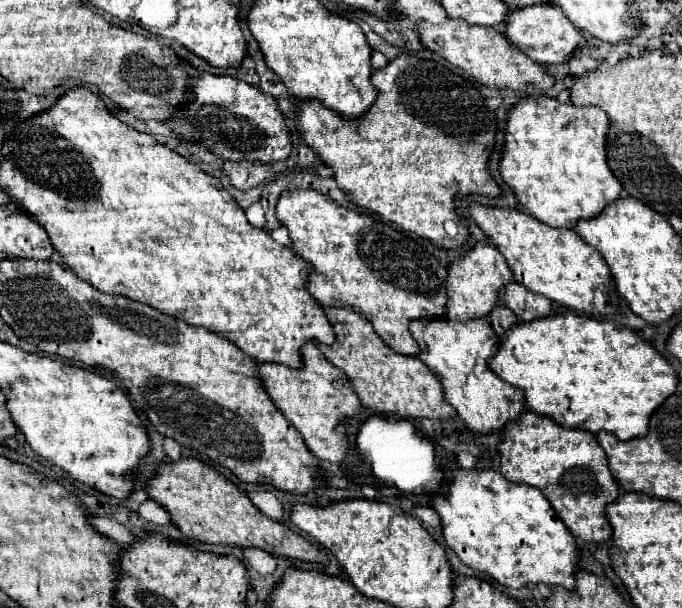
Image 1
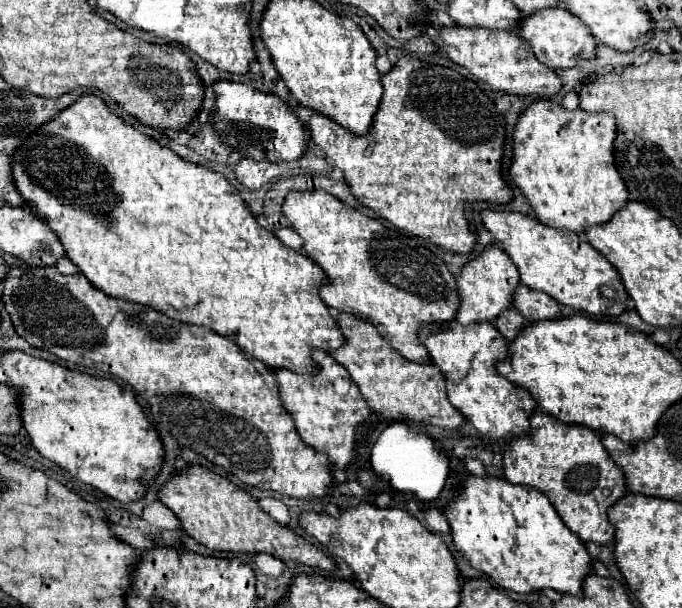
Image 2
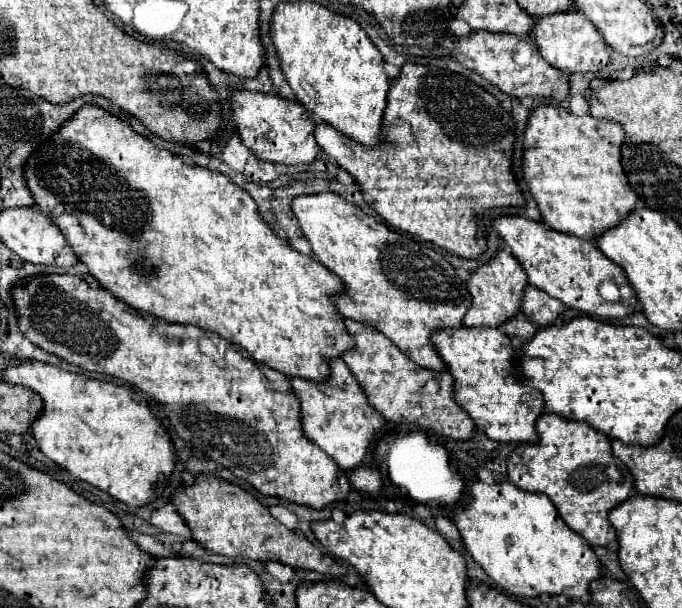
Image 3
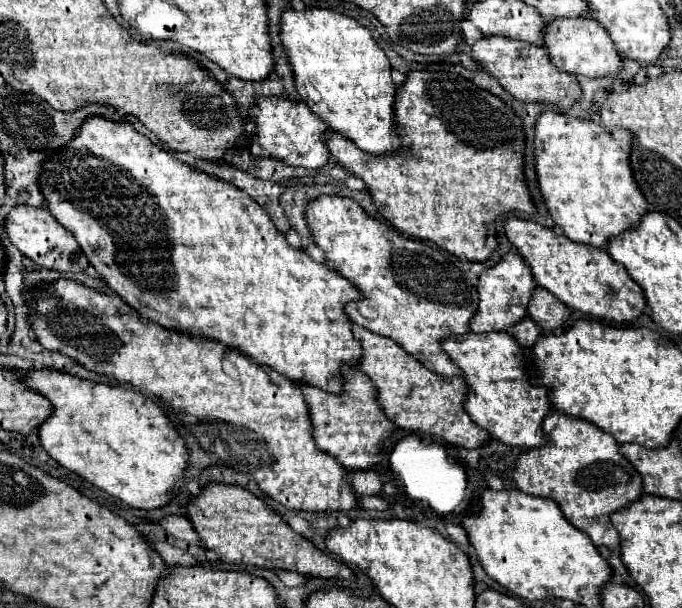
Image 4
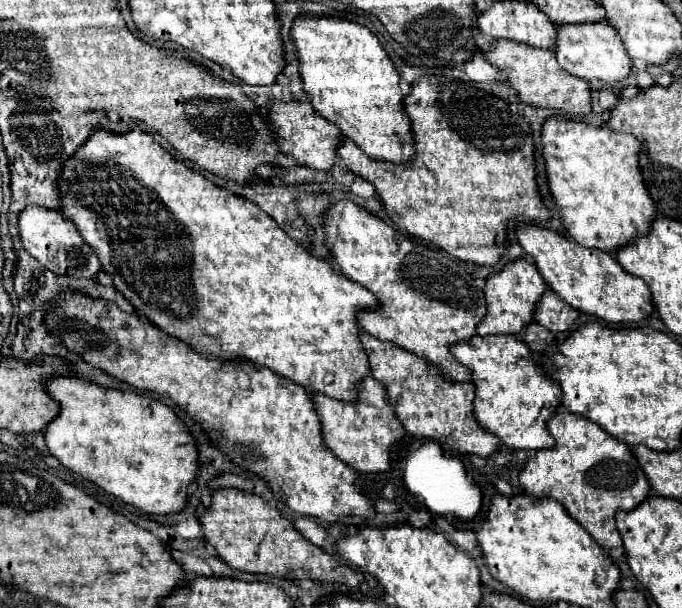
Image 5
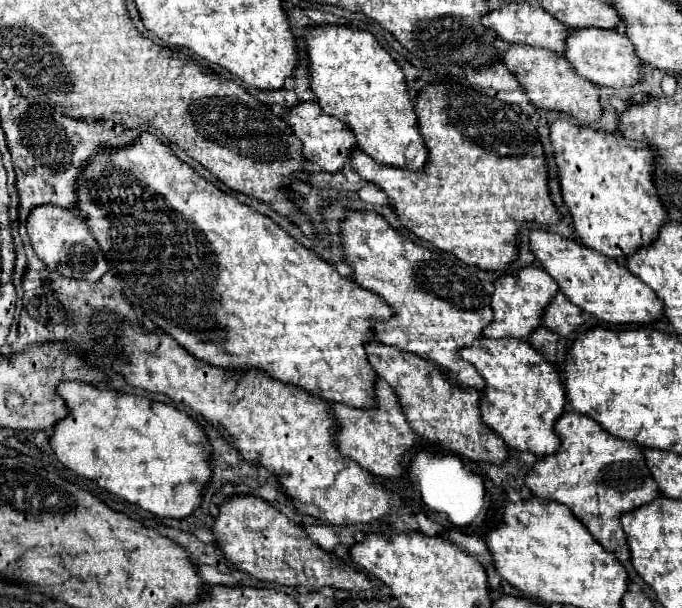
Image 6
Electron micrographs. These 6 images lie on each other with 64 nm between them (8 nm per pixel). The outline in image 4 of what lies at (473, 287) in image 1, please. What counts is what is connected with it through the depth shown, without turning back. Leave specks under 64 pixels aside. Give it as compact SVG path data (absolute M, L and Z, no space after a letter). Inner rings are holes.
M508 252L496 266L484 270L484 274L478 278L478 312L470 320L472 332L500 332L514 326L522 316L526 316L526 306L532 296L532 290L536 288L536 282L530 274L530 268L526 262L516 254Z

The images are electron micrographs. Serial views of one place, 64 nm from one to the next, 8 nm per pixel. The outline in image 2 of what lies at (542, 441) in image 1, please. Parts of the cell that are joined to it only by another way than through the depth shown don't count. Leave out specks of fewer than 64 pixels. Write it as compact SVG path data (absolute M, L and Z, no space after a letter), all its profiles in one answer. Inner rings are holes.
M534 412L530 416L530 432L510 438L502 464L508 482L524 484L546 494L562 522L582 542L608 544L614 540L614 526L606 510L624 496L626 482L594 430L570 426L550 414Z

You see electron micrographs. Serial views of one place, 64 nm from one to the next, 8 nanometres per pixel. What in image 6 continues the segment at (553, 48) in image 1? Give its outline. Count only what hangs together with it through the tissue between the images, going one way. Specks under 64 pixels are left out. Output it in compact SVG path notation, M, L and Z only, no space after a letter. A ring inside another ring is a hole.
M600 28L570 30L564 40L562 58L566 58L566 62L576 70L576 74L594 84L622 88L632 86L640 78L642 60L638 60L638 56L634 54L634 46L624 34L620 34L620 30L600 30Z

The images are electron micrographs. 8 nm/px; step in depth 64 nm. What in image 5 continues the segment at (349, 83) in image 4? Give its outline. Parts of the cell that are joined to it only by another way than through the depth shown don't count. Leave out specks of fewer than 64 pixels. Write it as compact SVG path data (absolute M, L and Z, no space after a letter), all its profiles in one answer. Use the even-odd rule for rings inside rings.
M326 14L296 16L290 36L296 46L304 94L314 110L338 126L342 136L356 142L370 158L408 162L414 154L414 140L410 138L410 120L402 110L404 94L398 86L398 72L378 38L356 22Z

